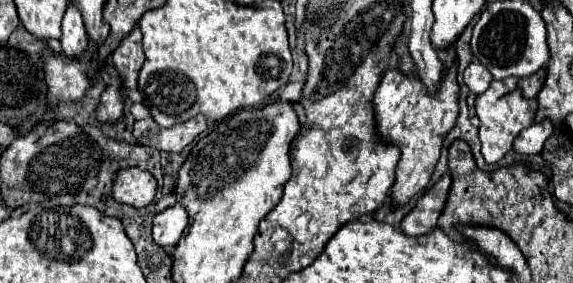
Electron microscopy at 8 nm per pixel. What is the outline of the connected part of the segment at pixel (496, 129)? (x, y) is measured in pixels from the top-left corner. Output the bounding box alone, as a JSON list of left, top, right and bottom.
[477,80,537,164]

